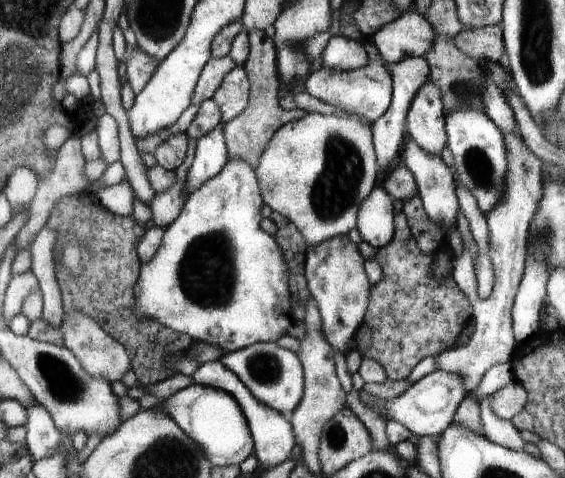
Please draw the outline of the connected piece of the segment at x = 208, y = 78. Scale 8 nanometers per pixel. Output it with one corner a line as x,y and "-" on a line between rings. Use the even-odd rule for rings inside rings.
213,57
203,70
203,76
196,88
194,103
203,104
207,99
215,97
224,78
237,67
239,66
236,66
231,57

